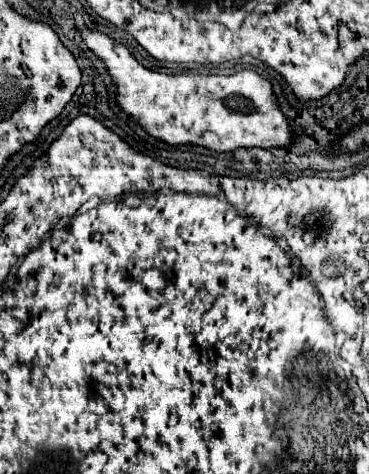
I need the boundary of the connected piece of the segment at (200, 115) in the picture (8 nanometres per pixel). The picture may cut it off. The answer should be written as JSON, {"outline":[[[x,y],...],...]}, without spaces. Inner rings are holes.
{"outline":[[[79,27],[85,45],[105,63],[115,87],[115,101],[151,137],[169,145],[199,145],[211,151],[235,151],[239,147],[287,147],[291,127],[277,107],[271,83],[255,71],[237,75],[199,77],[163,75],[145,69],[121,43],[87,27]]]}

